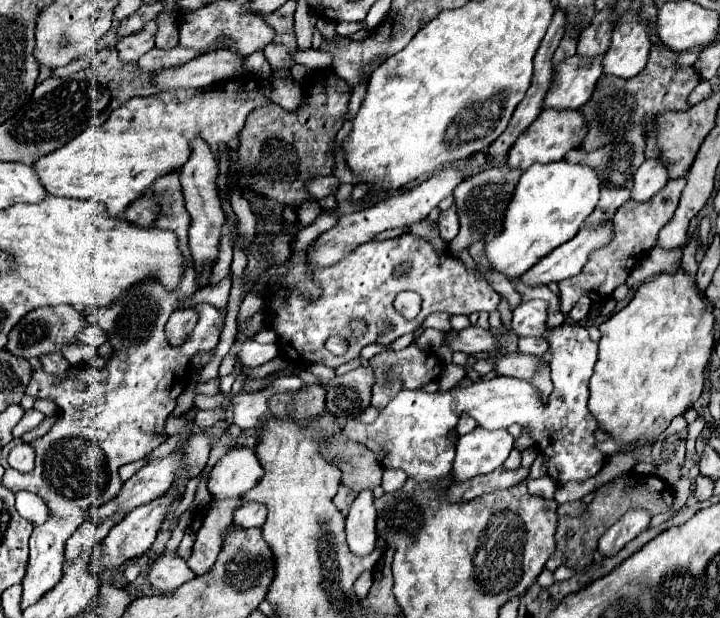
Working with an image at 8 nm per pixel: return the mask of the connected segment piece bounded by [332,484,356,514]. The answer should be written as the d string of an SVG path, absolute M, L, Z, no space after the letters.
M340 484L338 494L332 498L332 502L334 502L334 506L336 506L342 514L346 514L346 510L348 510L348 506L350 506L350 502L352 502L354 496L356 496L356 492L352 492L352 490L348 490L344 484Z

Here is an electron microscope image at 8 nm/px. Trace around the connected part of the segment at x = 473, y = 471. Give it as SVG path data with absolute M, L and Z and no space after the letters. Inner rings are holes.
M476 426L470 434L460 436L456 442L456 480L490 474L504 464L512 448L514 438L508 434L508 430L484 430Z

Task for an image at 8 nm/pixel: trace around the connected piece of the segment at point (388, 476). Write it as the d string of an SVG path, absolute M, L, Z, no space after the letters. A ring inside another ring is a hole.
M384 468L382 488L384 488L384 492L394 492L404 484L404 480L406 480L404 470L400 470L400 468Z

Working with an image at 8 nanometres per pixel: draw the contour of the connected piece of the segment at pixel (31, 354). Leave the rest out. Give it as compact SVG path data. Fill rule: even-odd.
M60 304L60 306L36 308L32 312L28 312L24 318L20 318L20 322L10 330L6 350L10 354L22 356L22 358L38 358L38 356L44 356L44 354L60 352L64 346L68 346L72 342L80 342L78 336L82 334L82 330L86 326L90 326L88 318L72 306Z

